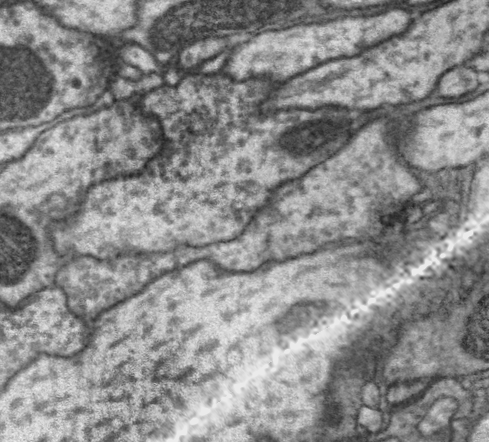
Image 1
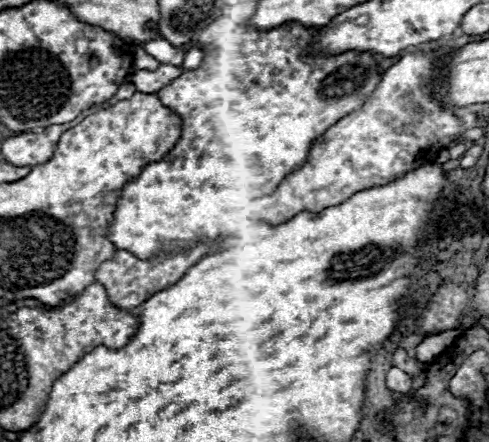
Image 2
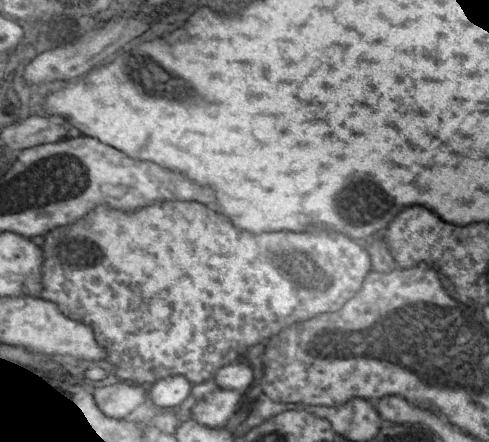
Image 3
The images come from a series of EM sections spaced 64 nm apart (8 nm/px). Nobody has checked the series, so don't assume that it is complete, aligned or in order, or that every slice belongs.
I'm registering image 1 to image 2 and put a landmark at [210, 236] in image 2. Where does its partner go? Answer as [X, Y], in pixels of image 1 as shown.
[175, 250]

